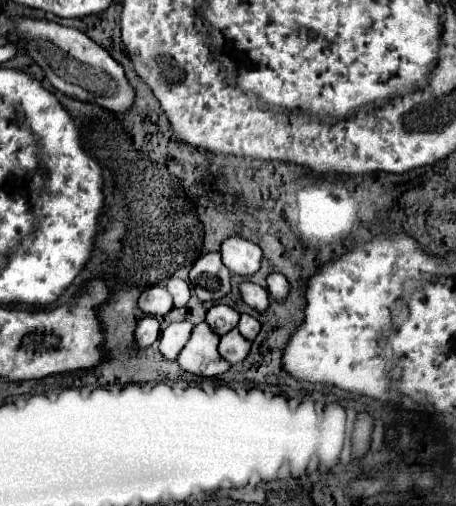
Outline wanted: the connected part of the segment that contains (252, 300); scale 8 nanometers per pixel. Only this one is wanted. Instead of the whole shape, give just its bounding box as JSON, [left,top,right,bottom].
[240,280,268,312]

